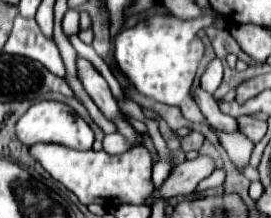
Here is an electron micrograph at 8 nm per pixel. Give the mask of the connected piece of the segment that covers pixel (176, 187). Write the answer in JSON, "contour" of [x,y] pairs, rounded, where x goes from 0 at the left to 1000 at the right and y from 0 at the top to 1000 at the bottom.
{"contour":[[[727,716],[720,734],[683,734],[646,780],[631,807],[609,826],[609,853],[594,862],[594,899],[638,908],[638,899],[697,899],[720,881],[727,844],[764,817],[793,780],[793,734],[779,716]]]}

